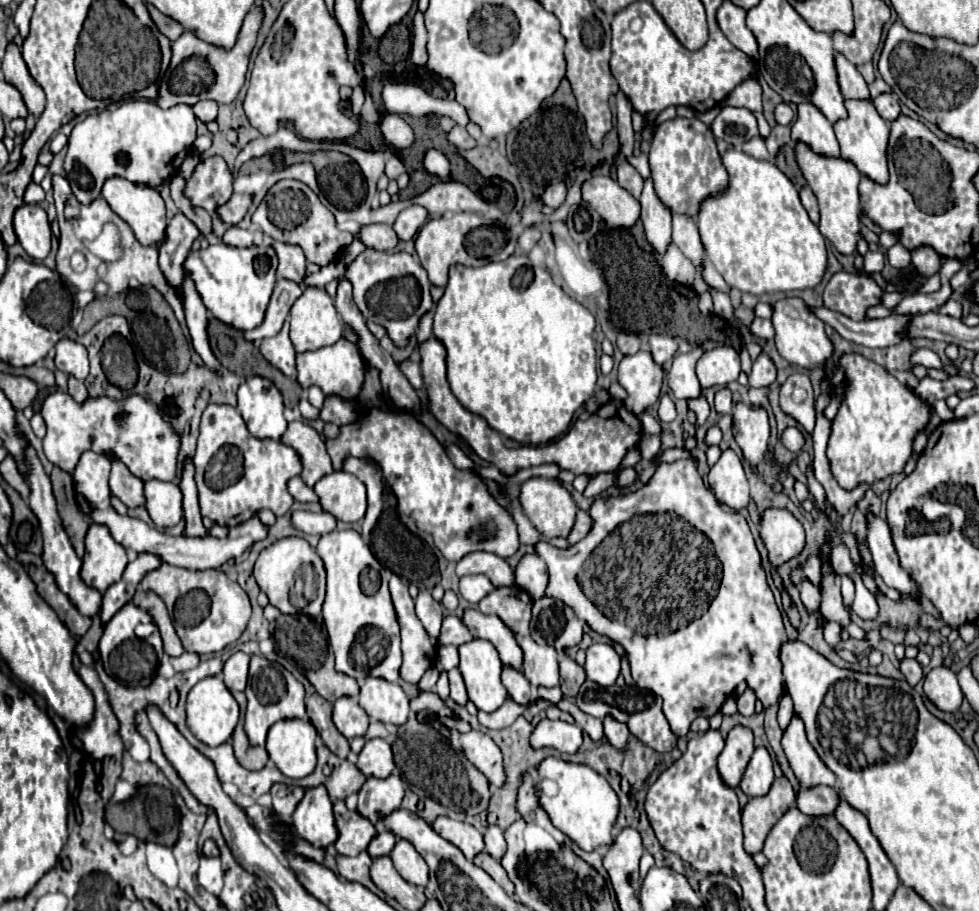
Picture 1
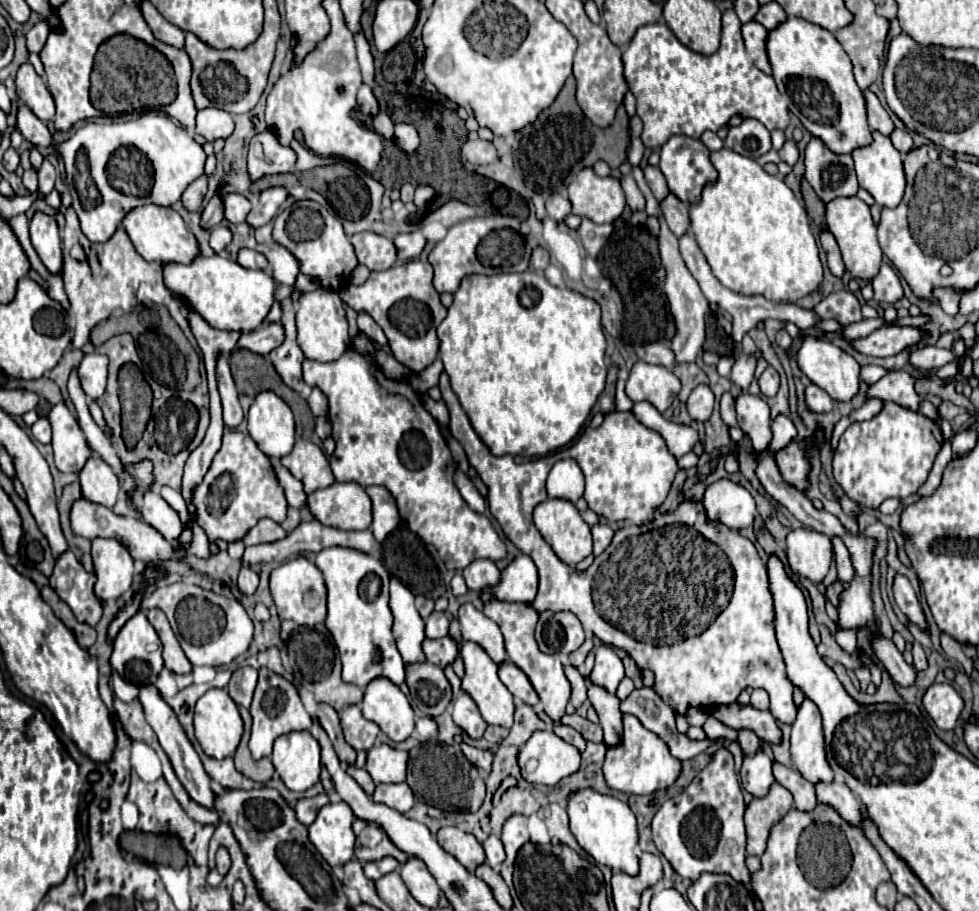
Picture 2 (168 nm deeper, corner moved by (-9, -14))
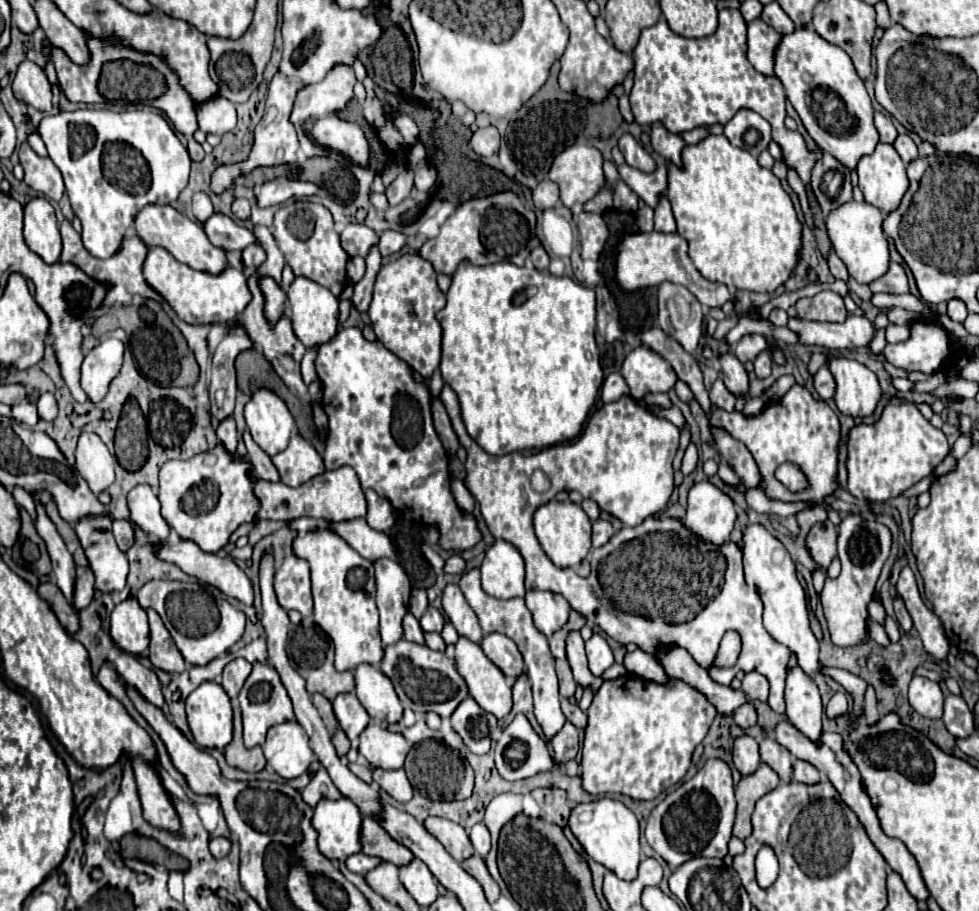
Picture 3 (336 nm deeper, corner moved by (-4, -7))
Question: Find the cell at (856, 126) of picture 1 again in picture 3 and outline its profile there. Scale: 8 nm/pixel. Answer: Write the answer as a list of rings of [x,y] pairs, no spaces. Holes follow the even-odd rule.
[[[880,143],[872,155],[860,159],[858,177],[860,177],[858,187],[864,193],[864,201],[878,207],[886,215],[896,211],[896,207],[900,205],[900,199],[904,197],[904,191],[908,191],[908,175],[906,175],[904,161],[896,153],[896,149],[886,143]]]

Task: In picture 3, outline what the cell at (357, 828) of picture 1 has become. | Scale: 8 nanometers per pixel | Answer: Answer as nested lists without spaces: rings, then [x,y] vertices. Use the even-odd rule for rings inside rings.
[[[364,817],[362,821],[362,853],[390,861],[398,867],[408,865],[414,859],[412,851],[402,843],[396,843],[372,817]]]

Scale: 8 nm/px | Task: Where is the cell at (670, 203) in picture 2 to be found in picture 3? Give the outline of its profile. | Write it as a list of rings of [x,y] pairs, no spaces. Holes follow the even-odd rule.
[[[626,163],[618,165],[618,173],[622,181],[650,207],[656,207],[660,193],[666,191],[666,163],[662,163],[656,171],[644,173],[636,171],[634,167],[628,167]]]

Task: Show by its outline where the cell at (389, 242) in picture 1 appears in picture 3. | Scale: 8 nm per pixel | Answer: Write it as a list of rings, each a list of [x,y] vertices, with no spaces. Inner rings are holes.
[[[348,225],[342,233],[340,233],[340,245],[342,249],[354,257],[354,255],[360,255],[360,257],[366,257],[368,255],[368,249],[370,245],[374,245],[378,241],[376,233],[372,229],[368,229],[366,225]]]

